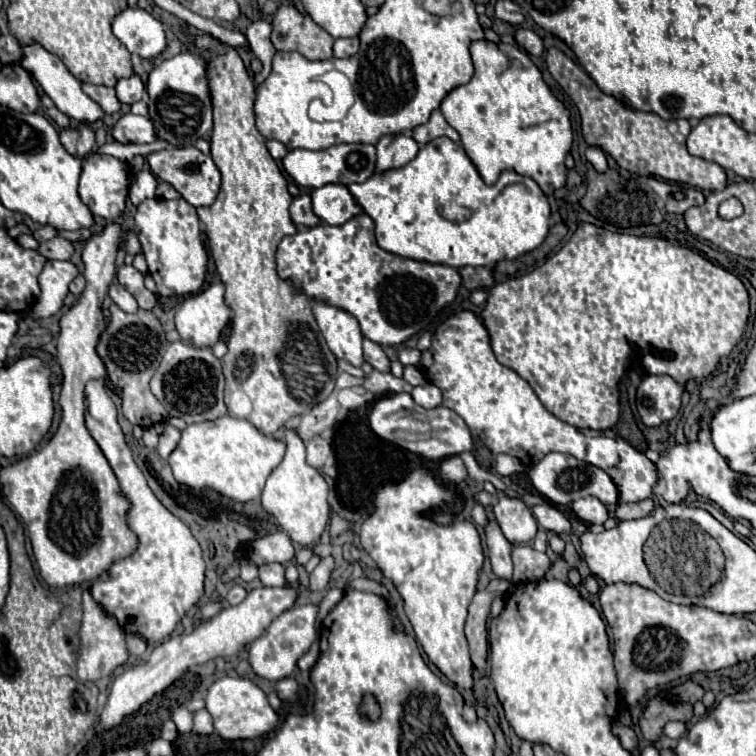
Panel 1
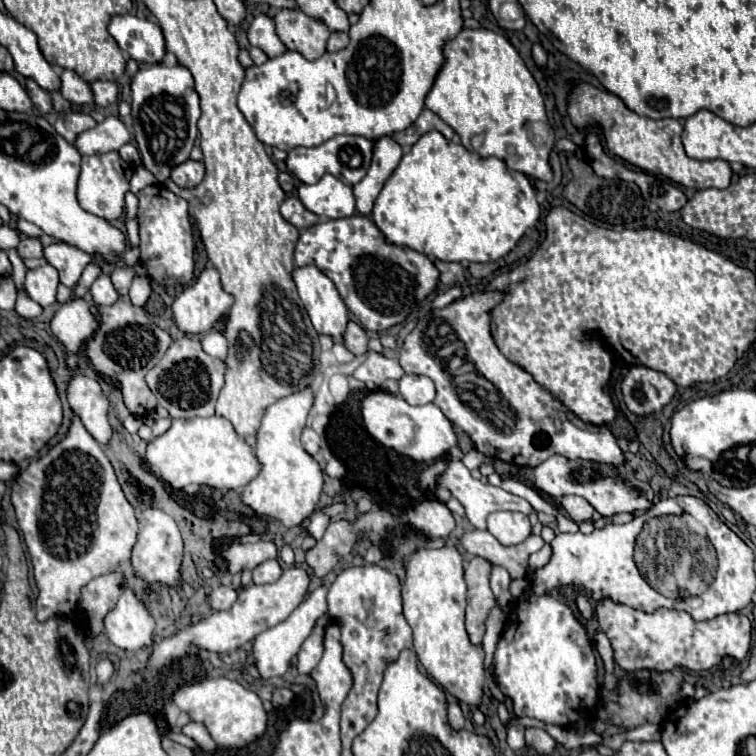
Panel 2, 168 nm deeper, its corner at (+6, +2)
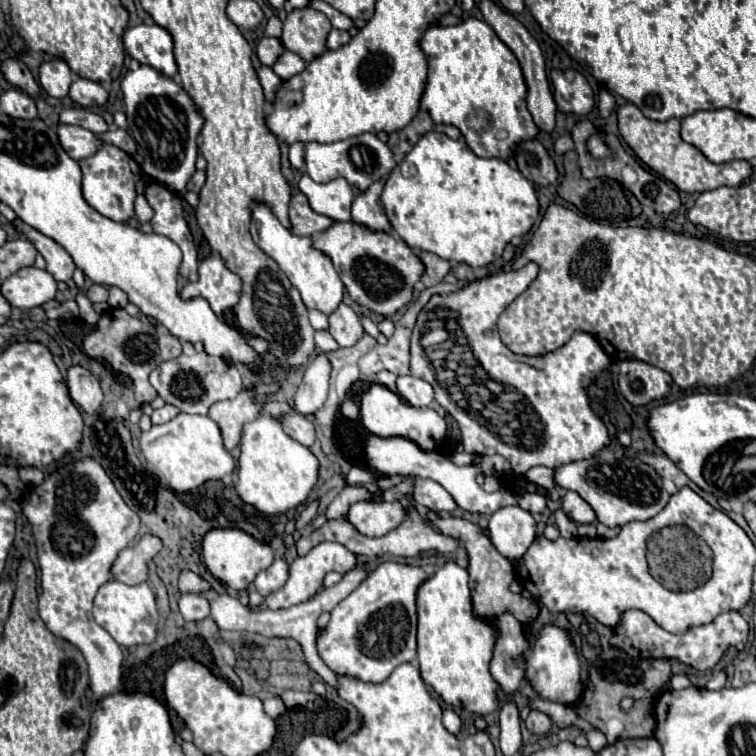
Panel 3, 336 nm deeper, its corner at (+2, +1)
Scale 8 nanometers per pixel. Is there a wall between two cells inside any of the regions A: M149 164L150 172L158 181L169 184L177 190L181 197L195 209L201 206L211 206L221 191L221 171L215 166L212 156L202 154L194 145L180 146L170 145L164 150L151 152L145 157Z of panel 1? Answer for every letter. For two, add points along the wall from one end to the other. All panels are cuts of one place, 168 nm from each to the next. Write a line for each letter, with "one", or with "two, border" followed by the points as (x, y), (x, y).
A: one

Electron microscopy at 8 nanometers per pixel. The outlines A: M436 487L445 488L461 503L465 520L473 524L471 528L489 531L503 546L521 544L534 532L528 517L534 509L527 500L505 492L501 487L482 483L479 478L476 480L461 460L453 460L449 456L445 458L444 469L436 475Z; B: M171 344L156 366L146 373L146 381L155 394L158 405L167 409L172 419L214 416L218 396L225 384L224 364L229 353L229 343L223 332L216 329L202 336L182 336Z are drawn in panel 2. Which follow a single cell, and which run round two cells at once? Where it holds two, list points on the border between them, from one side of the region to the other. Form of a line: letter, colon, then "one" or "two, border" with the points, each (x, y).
A: two, border (527, 515), (520, 511), (512, 510), (493, 511), (486, 518), (486, 530)
B: two, border (200, 336), (199, 340), (202, 349), (223, 361)

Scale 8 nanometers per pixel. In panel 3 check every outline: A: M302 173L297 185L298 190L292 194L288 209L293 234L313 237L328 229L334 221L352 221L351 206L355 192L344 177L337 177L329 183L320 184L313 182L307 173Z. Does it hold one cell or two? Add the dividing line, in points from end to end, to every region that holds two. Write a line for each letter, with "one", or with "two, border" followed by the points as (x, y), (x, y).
A: two, border (297, 191), (306, 197), (308, 204), (316, 212), (328, 216), (333, 222)

